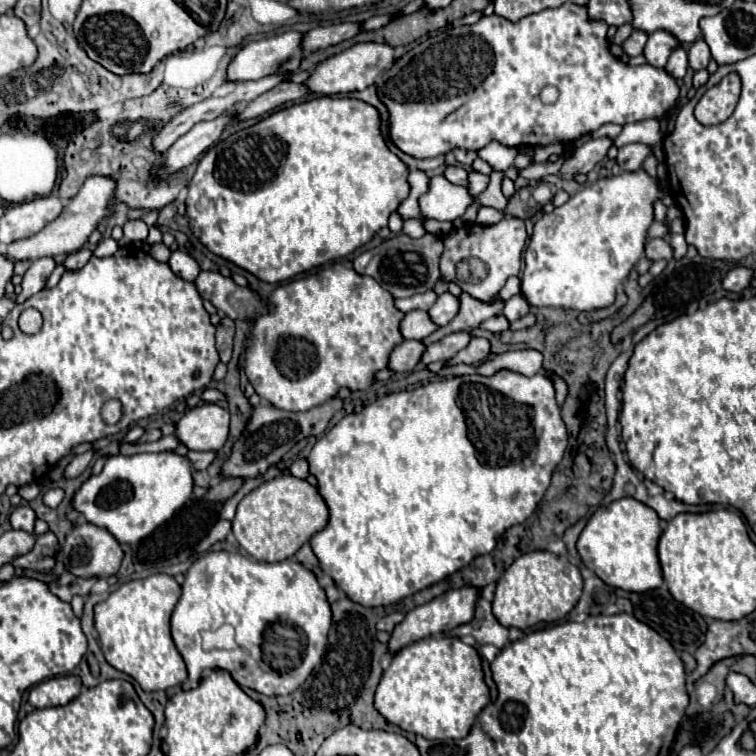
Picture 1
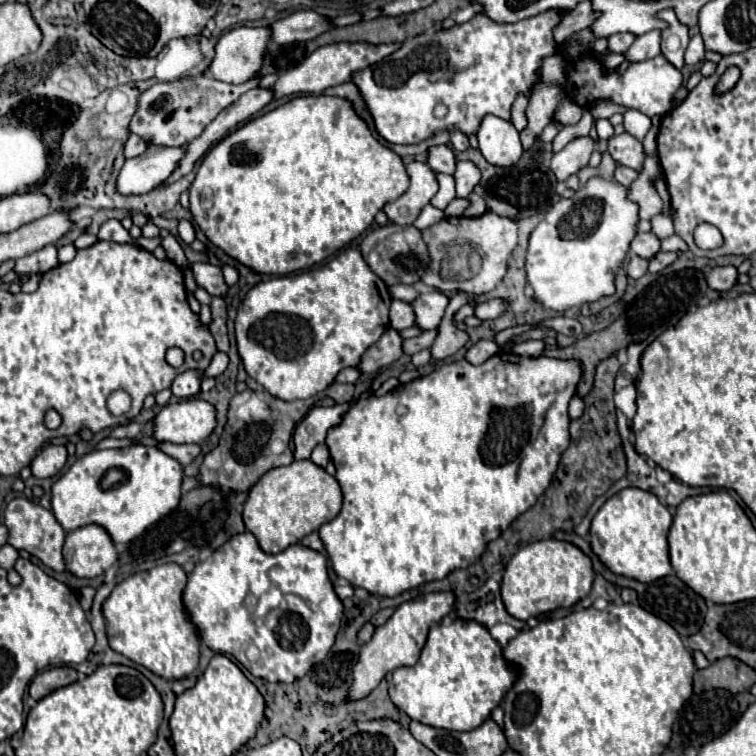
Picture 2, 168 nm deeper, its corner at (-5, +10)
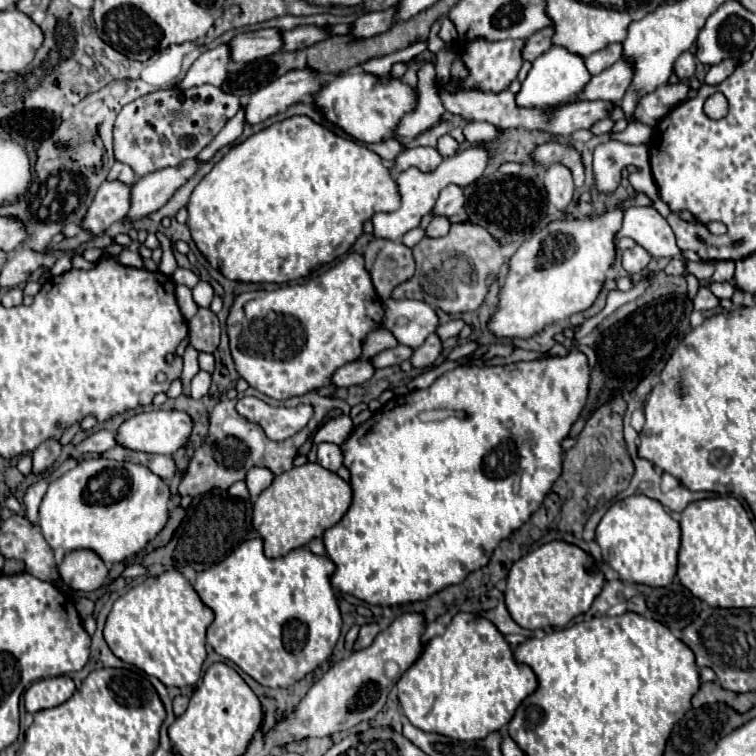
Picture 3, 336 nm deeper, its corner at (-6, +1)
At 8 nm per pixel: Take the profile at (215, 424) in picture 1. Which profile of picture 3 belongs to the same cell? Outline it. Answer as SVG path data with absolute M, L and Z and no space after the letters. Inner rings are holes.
M151 410L151 412L139 412L125 420L117 432L115 432L115 442L123 448L129 450L139 450L139 452L151 452L151 454L167 454L171 456L175 450L179 450L189 434L191 434L193 422L185 412L177 410Z

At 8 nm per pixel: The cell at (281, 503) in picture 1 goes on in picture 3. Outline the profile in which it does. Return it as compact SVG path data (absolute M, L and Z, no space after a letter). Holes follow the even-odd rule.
M317 462L293 466L285 474L279 474L253 506L253 528L265 540L265 556L281 558L295 548L307 546L313 538L321 538L327 528L343 518L351 506L351 498L351 484Z

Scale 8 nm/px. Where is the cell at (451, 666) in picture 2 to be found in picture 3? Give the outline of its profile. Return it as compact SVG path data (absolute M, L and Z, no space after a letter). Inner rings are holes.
M459 612L445 628L445 634L431 638L417 662L401 676L399 702L409 722L425 732L437 732L455 740L483 740L487 734L507 726L517 706L537 688L537 676L527 664L519 664L505 636L489 622L475 614Z

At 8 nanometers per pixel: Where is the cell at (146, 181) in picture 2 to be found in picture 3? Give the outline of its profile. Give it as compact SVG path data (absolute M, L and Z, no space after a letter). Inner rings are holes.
M117 180L103 182L85 216L77 224L91 236L101 236L113 222L121 220L125 210L129 210L129 186Z

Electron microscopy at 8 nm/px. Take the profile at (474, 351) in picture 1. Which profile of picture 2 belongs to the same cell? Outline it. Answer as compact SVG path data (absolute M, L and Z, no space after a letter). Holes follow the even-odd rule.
M456 297L450 299L450 305L446 309L446 315L438 327L438 337L432 345L432 357L434 359L446 359L450 355L454 355L456 351L460 351L468 341L470 341L470 335L462 329L456 329L454 327L454 321L452 321L452 315L456 313Z

